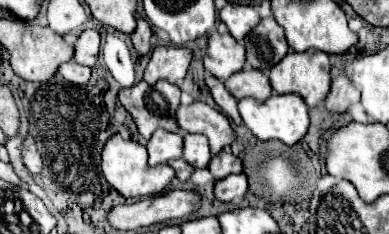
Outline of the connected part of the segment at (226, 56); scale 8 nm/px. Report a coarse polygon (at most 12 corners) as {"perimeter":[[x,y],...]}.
{"perimeter":[[228,32],[208,36],[204,68],[218,80],[242,70],[244,46]]}

